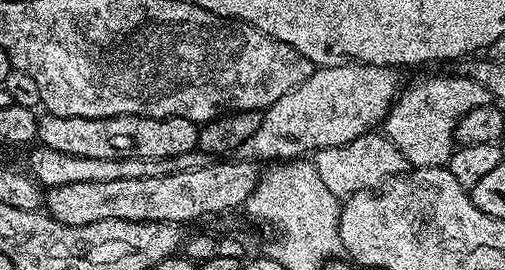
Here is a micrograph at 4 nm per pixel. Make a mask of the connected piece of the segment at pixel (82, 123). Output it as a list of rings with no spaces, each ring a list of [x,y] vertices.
[[[43,115],[37,121],[37,141],[44,149],[65,151],[65,155],[81,155],[85,159],[157,159],[182,155],[199,148],[200,126],[180,117],[53,117]]]

